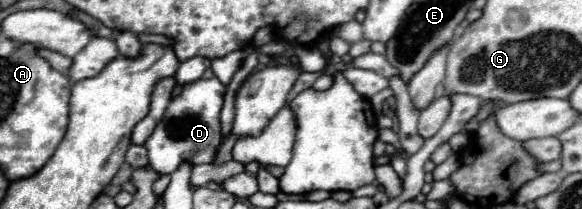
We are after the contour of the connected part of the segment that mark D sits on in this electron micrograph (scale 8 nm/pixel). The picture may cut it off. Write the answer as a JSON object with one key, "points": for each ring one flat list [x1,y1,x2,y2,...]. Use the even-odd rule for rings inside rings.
{"points":[[198,79,190,85,184,85,182,93,178,97,174,97,170,101,170,107,166,109,164,119,158,123,158,127,154,129,154,133,150,135,150,139,144,143,148,149,148,159,152,163,152,169,158,173,172,173,178,169,178,165,182,161,190,161,192,165,200,165,200,163,212,163,220,145,220,107,222,107,222,97,224,97,226,87,216,79]]}

